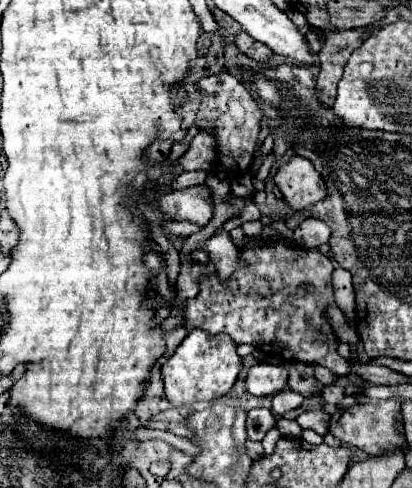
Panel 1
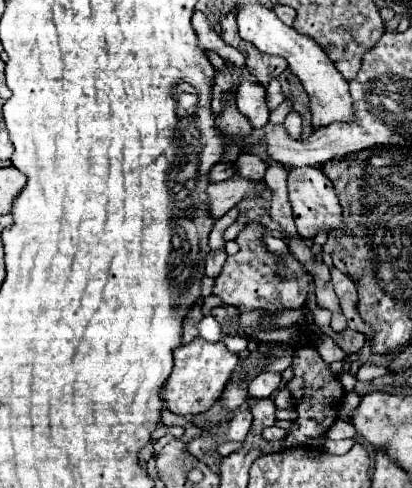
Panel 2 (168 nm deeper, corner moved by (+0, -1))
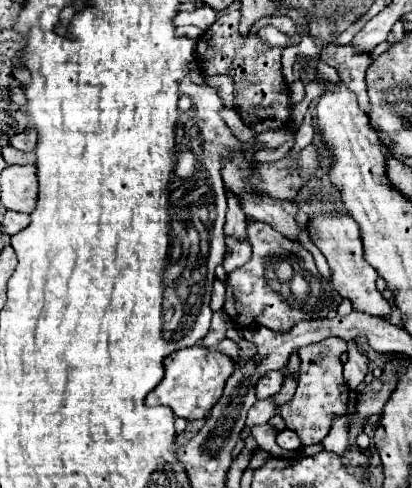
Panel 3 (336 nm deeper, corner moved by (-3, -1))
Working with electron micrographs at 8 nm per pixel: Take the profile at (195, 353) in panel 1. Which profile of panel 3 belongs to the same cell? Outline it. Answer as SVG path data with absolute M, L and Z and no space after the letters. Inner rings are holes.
M194 345L174 351L170 357L164 359L164 367L166 367L166 377L162 379L162 383L158 383L158 387L154 387L154 391L150 391L150 395L146 395L146 403L168 405L176 417L194 421L194 419L204 419L210 413L210 409L216 405L216 401L224 391L226 379L234 371L234 361L220 351Z

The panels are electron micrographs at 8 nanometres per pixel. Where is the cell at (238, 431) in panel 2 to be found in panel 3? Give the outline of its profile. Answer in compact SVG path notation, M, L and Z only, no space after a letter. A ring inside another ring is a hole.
M264 399L264 401L256 401L250 411L248 411L248 419L246 419L246 425L262 425L262 423L268 423L268 419L272 419L274 415L278 413L278 407L276 407L276 401L274 399Z

